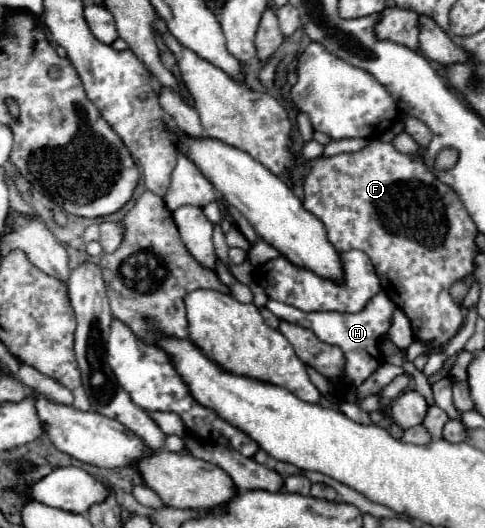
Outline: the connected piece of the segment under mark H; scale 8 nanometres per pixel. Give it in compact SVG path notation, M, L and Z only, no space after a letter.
M381 291L379 295L375 295L365 309L361 309L359 313L305 313L301 309L295 309L291 305L285 305L281 301L269 299L265 305L273 315L277 315L281 321L289 321L295 323L299 327L311 329L321 341L331 343L331 345L339 345L345 353L347 365L345 365L345 377L343 383L349 385L347 391L347 401L355 403L355 389L377 371L377 367L381 365L381 349L379 349L379 341L381 337L385 337L385 333L389 331L391 325L391 317L393 317L393 301L389 301L389 297Z

